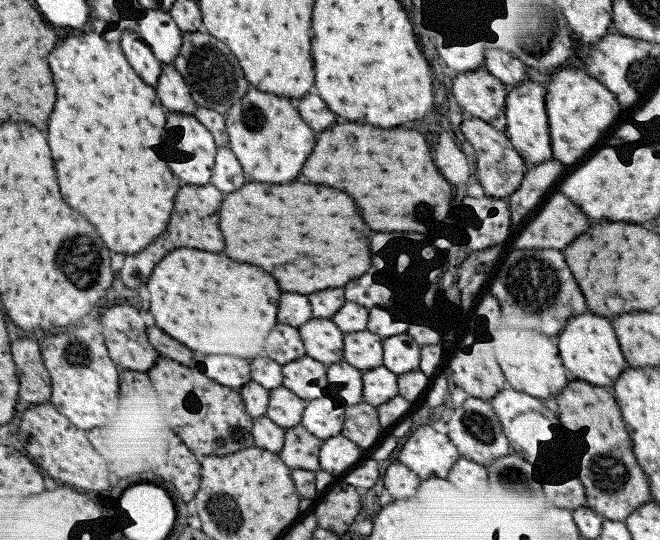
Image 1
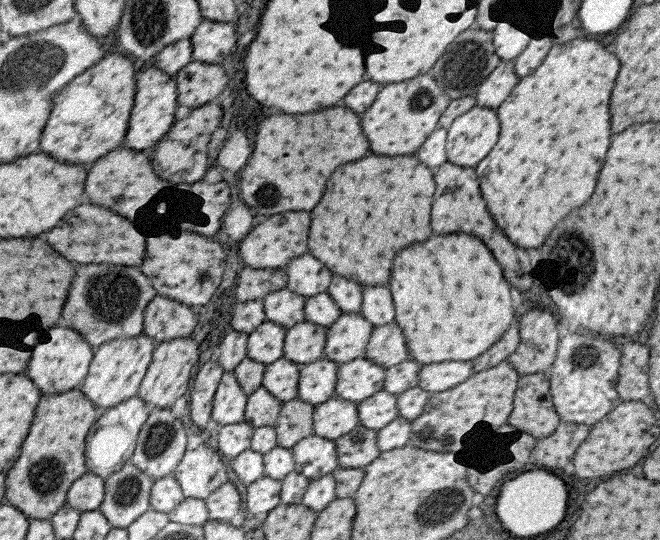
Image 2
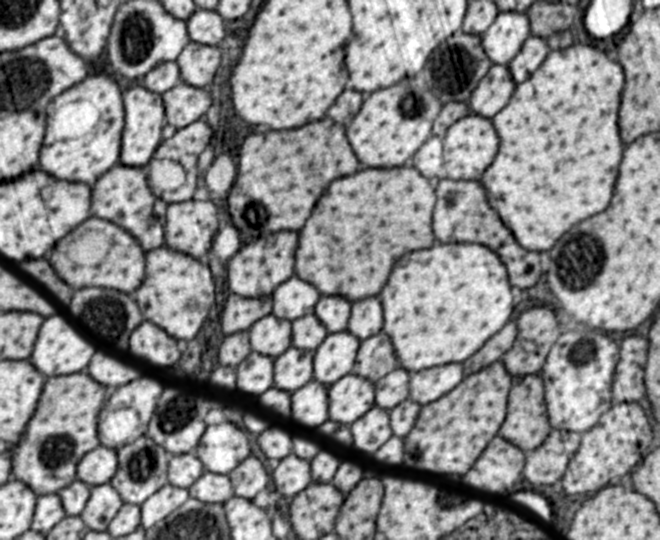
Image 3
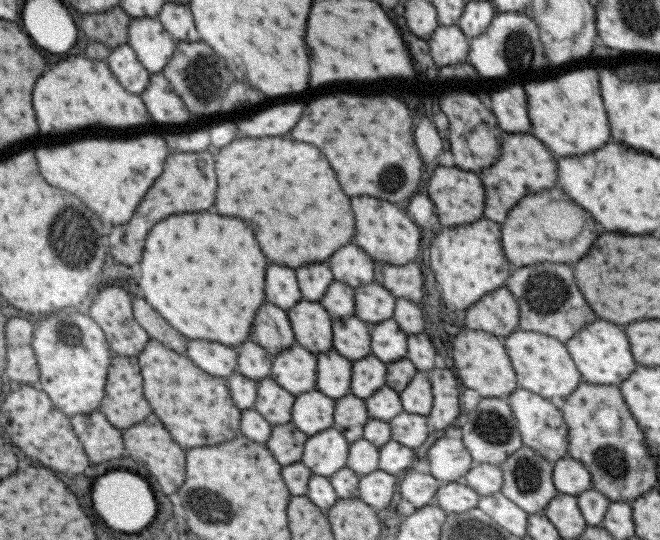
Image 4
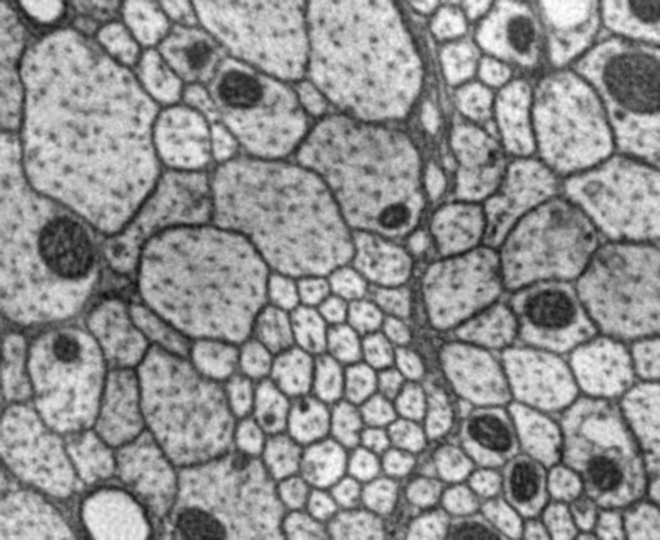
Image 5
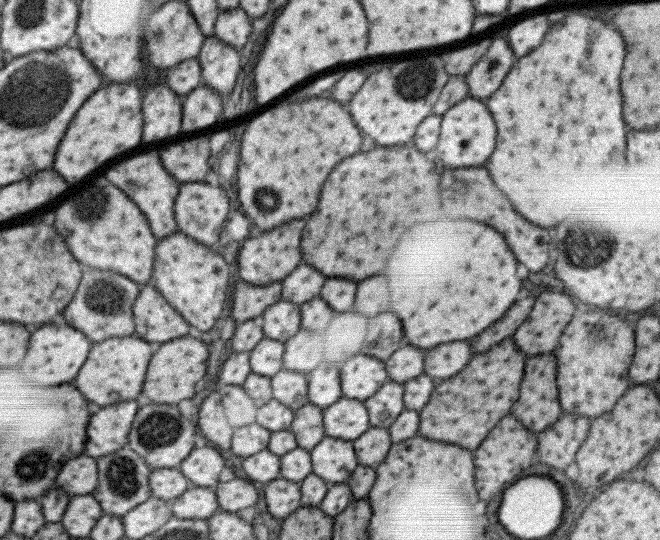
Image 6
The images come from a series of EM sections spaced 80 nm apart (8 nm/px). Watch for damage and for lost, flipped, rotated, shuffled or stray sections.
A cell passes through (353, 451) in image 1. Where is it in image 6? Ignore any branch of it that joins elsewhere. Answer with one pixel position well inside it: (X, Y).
(334, 460)

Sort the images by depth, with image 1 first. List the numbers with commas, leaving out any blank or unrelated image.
1, 2, 3, 4, 5, 6

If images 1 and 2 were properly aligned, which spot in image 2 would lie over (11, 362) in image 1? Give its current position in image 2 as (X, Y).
(649, 365)

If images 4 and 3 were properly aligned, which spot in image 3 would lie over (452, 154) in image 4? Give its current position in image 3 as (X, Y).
(198, 189)

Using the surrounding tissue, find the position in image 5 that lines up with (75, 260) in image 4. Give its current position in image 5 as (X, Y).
(70, 271)

